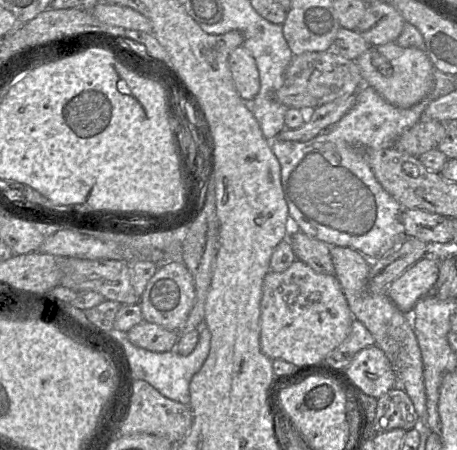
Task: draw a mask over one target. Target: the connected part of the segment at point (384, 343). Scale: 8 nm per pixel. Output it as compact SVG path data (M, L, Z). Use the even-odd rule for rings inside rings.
M330 245L329 251L335 267L335 276L340 283L354 319L362 322L372 334L375 344L384 352L397 375L397 385L400 385L410 397L419 420L427 423L423 362L408 314L400 311L386 293L371 294L368 291L371 260L349 247Z

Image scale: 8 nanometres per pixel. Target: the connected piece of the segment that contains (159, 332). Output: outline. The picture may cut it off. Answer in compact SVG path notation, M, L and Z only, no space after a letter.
M144 320L133 326L127 335L133 345L151 352L175 350L179 338L177 331L171 331Z

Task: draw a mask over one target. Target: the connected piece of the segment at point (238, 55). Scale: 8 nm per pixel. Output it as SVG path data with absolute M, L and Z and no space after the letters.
M239 46L229 56L229 67L241 98L244 101L253 100L260 90L260 76L254 57Z

